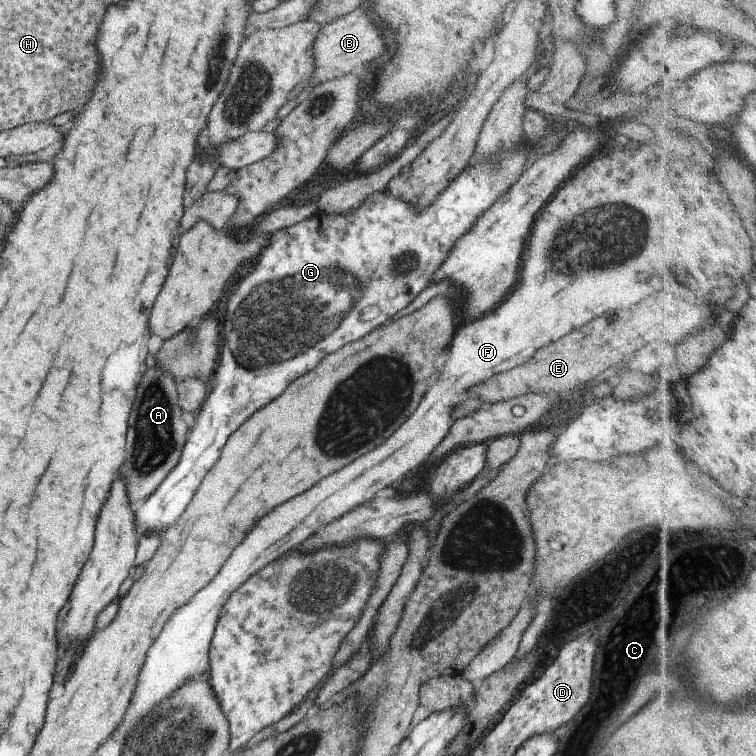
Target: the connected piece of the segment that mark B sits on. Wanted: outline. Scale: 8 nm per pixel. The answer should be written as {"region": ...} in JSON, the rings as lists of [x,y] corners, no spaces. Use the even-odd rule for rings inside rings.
{"region":[[[357,8],[330,23],[321,24],[318,28],[318,33],[310,46],[312,71],[305,84],[320,85],[359,71],[365,64],[375,60],[383,50],[385,50],[385,44],[377,28],[371,24],[369,16],[363,16],[363,10]]]}

